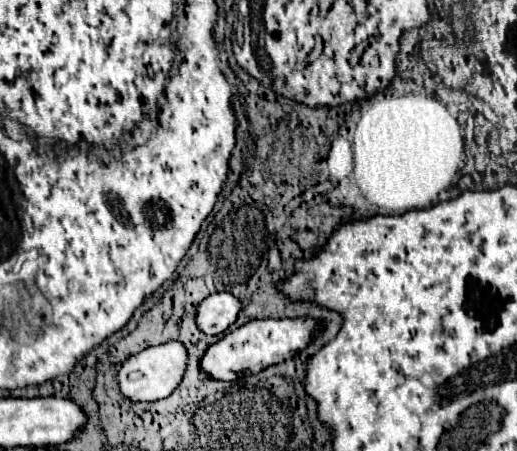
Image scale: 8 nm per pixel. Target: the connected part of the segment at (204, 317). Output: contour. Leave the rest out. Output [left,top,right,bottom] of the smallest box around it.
[197,292,241,334]

